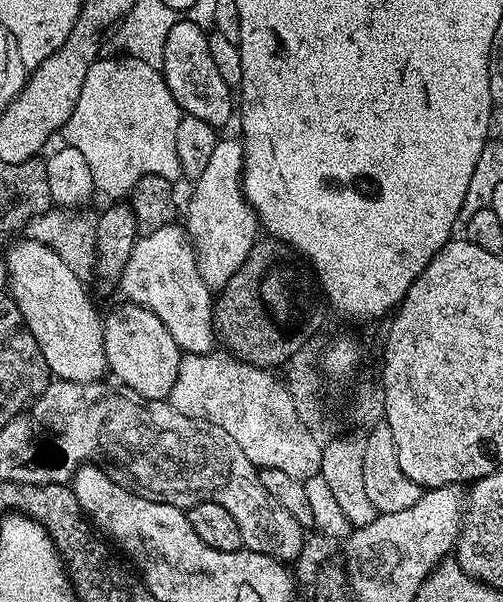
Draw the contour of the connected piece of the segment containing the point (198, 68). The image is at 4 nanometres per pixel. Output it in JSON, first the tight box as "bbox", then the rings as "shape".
{"bbox":[160,19,236,127],"shape":[[[180,19],[168,31],[168,39],[164,43],[164,59],[160,70],[168,83],[168,91],[176,99],[183,114],[195,116],[205,123],[215,127],[226,125],[230,116],[236,113],[236,97],[232,94],[232,87],[220,79],[220,71],[216,71],[216,64],[209,53],[209,39],[207,30],[202,30],[194,21]]]}

